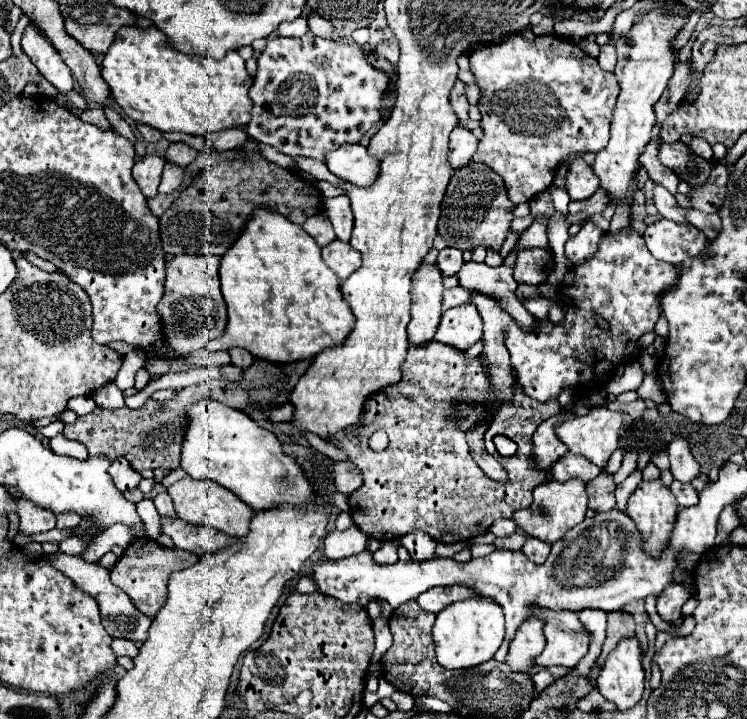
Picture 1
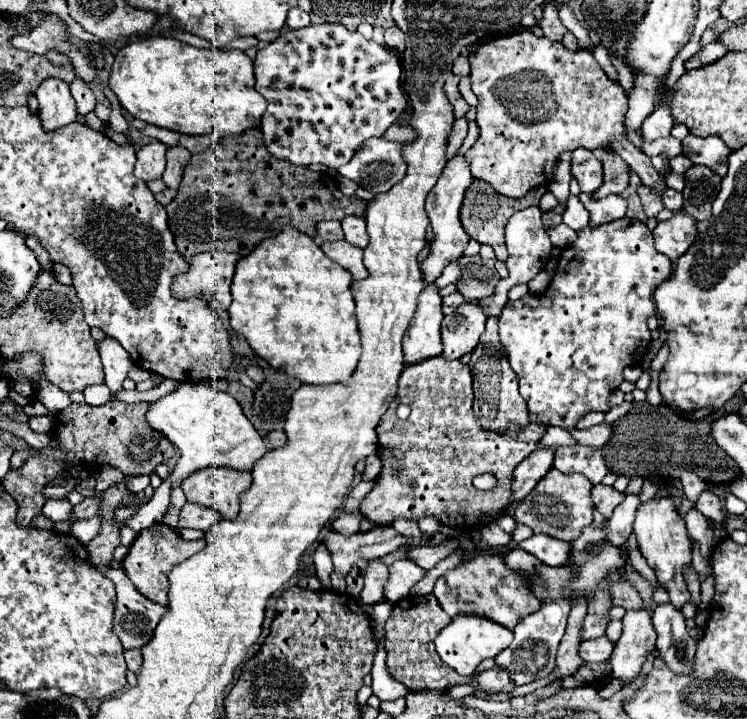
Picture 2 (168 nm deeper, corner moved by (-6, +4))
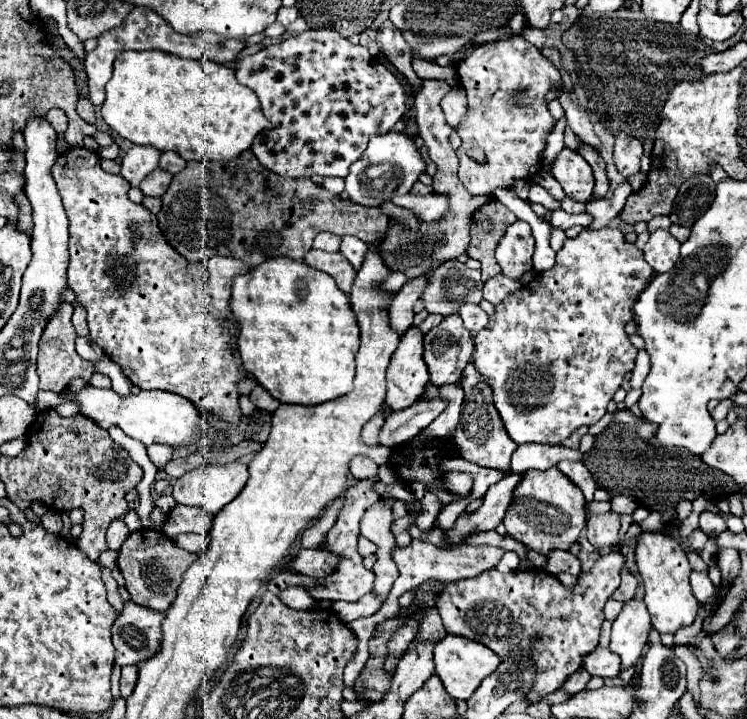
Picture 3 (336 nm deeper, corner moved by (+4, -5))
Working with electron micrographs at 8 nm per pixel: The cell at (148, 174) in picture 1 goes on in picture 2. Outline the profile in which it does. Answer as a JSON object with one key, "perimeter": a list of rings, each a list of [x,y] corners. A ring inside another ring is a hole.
{"perimeter":[[[149,142],[147,146],[141,146],[137,150],[135,176],[145,182],[161,178],[165,170],[165,152],[167,152],[167,146],[163,142]]]}

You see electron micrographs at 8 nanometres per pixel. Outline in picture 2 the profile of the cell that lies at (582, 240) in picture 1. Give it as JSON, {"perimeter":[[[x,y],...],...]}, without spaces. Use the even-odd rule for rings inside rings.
{"perimeter":[[[582,193],[578,198],[591,216],[589,226],[601,226],[613,222],[617,218],[623,218],[627,212],[627,200],[623,196],[607,196],[603,200],[595,200],[593,196]]]}

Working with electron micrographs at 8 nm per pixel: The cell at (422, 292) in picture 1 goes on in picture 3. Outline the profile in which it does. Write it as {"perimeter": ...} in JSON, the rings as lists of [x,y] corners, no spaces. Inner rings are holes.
{"perimeter":[[[411,325],[395,349],[387,367],[387,397],[385,405],[391,411],[413,405],[429,383],[429,371],[423,361],[423,333]]]}

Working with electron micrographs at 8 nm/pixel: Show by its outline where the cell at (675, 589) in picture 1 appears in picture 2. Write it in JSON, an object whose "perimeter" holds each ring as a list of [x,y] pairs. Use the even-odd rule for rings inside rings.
{"perimeter":[[[671,604],[657,606],[653,612],[657,630],[657,654],[675,674],[687,674],[695,666],[697,640],[689,636],[683,614]]]}

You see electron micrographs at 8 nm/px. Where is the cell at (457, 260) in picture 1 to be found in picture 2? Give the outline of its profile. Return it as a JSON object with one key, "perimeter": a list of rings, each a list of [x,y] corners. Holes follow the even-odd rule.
{"perimeter":[[[451,262],[451,264],[447,264],[447,268],[443,270],[443,274],[435,280],[435,284],[437,284],[437,288],[439,290],[443,290],[447,284],[453,284],[453,282],[457,282],[457,278],[459,278],[459,272],[457,272],[457,262]]]}

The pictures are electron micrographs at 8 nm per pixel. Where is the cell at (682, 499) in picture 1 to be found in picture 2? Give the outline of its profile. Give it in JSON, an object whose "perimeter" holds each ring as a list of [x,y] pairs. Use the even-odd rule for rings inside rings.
{"perimeter":[[[705,490],[699,496],[695,508],[699,512],[703,512],[703,516],[707,516],[715,526],[723,526],[727,522],[727,518],[729,518],[727,510],[723,510],[723,506],[721,506],[721,500],[713,492],[709,492],[709,490]]]}

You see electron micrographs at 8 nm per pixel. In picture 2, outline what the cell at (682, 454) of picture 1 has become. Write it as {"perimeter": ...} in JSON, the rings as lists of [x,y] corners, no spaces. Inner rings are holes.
{"perimeter":[[[685,470],[685,472],[681,474],[681,484],[683,484],[683,496],[685,496],[691,504],[695,504],[697,498],[699,498],[699,494],[707,490],[707,484],[705,484],[697,474],[693,474],[693,472],[689,472],[689,470]]]}

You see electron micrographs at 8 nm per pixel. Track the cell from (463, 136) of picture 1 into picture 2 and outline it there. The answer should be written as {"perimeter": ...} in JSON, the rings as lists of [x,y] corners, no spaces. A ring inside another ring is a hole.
{"perimeter":[[[453,156],[453,158],[447,162],[447,166],[445,166],[441,178],[439,178],[439,182],[433,186],[433,190],[431,190],[429,196],[427,196],[425,210],[427,210],[427,216],[429,216],[429,220],[431,220],[435,238],[433,238],[433,242],[429,244],[429,246],[431,246],[429,256],[427,256],[425,262],[421,264],[423,284],[435,282],[435,280],[441,276],[443,268],[445,268],[449,262],[455,262],[455,260],[463,254],[463,250],[465,250],[465,246],[467,246],[467,242],[469,242],[469,236],[467,236],[467,232],[463,232],[463,226],[461,226],[461,220],[459,220],[459,210],[461,210],[461,204],[463,204],[465,190],[471,186],[471,180],[473,180],[473,176],[471,176],[471,172],[469,172],[469,164],[465,162],[465,158],[463,158],[463,156]]]}

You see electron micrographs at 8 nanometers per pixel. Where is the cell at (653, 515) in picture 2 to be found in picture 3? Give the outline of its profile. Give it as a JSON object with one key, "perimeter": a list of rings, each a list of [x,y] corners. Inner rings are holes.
{"perimeter":[[[643,531],[635,545],[635,563],[645,587],[645,605],[651,613],[653,627],[659,633],[675,633],[679,627],[691,625],[697,615],[697,599],[689,587],[691,567],[681,543],[667,533]]]}

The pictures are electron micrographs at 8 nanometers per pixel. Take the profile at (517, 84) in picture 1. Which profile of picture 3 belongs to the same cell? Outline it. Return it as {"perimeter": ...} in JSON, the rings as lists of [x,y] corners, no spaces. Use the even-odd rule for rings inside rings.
{"perimeter":[[[513,35],[509,39],[477,45],[475,51],[459,63],[457,73],[469,99],[469,109],[457,127],[457,133],[463,139],[463,145],[457,149],[461,183],[473,195],[493,195],[495,189],[511,189],[517,181],[533,181],[533,177],[541,171],[541,153],[549,133],[555,127],[555,119],[549,113],[545,95],[555,83],[563,81],[561,71],[541,53],[541,49],[527,43],[521,35]],[[473,147],[483,149],[485,163],[477,163],[467,155],[467,151]]]}

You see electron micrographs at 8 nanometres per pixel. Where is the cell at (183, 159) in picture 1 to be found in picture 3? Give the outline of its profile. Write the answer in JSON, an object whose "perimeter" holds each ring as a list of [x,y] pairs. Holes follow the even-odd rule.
{"perimeter":[[[157,167],[153,173],[149,173],[149,177],[143,181],[143,185],[141,185],[139,189],[141,189],[145,195],[161,197],[161,195],[167,191],[171,179],[173,179],[171,173],[167,173],[167,171],[163,171],[163,169]]]}

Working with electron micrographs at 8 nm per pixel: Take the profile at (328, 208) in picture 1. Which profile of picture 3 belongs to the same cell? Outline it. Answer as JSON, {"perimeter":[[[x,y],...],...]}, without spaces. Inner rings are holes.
{"perimeter":[[[345,235],[343,237],[343,241],[341,241],[341,255],[345,255],[355,269],[361,267],[365,251],[367,251],[367,245],[361,239],[357,239],[353,235]]]}

